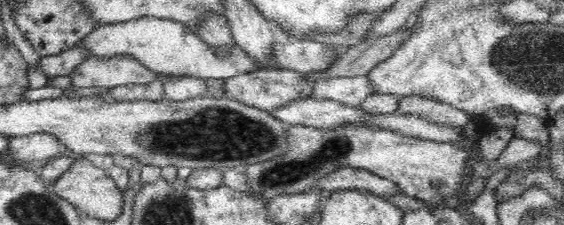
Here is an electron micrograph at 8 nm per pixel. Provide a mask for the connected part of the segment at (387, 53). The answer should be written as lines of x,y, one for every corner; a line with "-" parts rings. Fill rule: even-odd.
401,26
393,34
371,38
371,41
353,45
343,57
333,61
331,67
324,71
307,73
305,74
306,78
316,84
319,80
323,80
323,78
329,80
329,78
335,78
335,76
367,75
379,62
390,58
391,54
403,42
409,41
411,31
412,29
409,30
409,28

